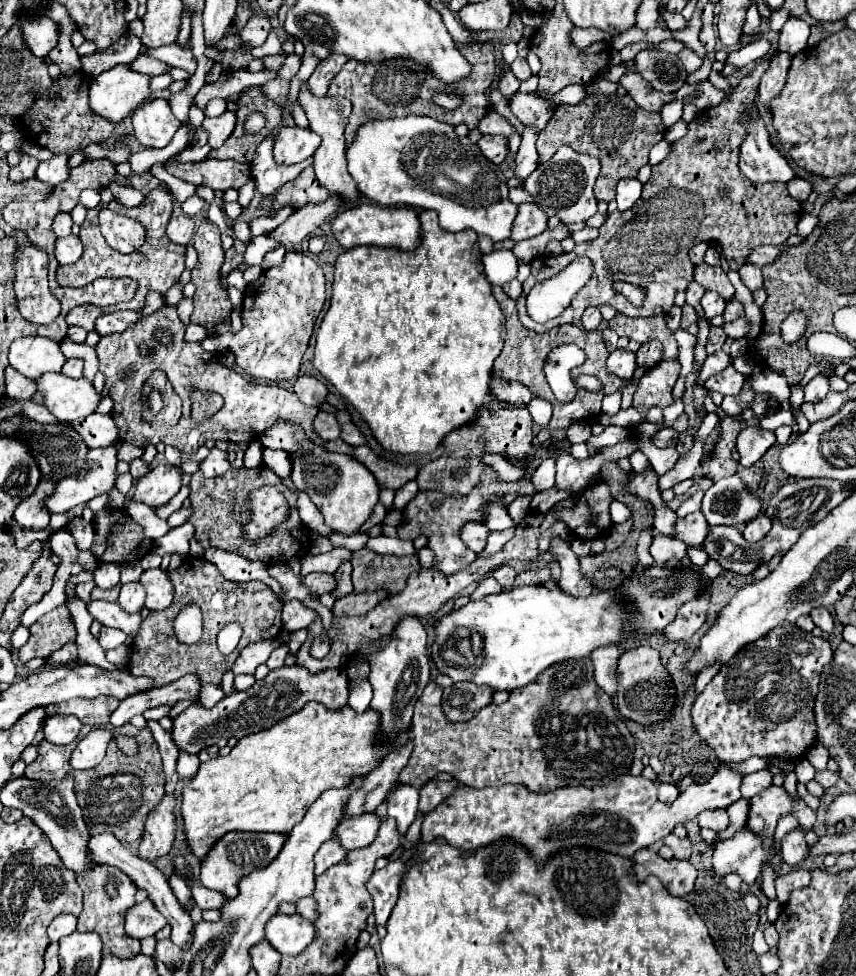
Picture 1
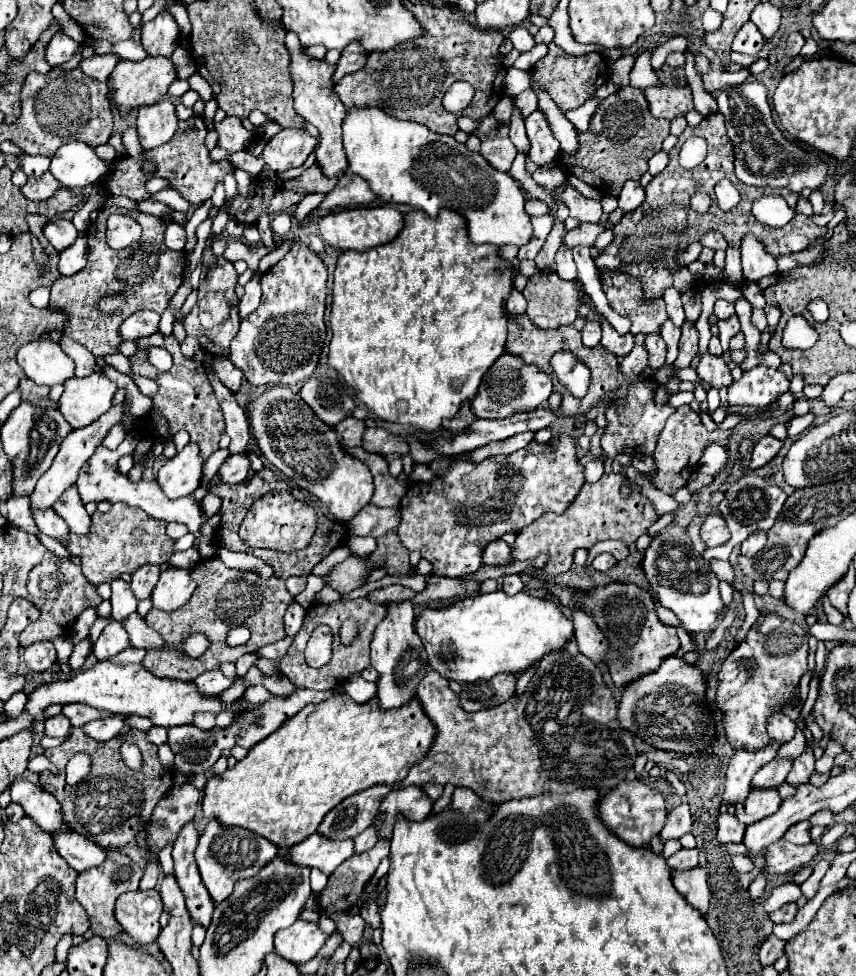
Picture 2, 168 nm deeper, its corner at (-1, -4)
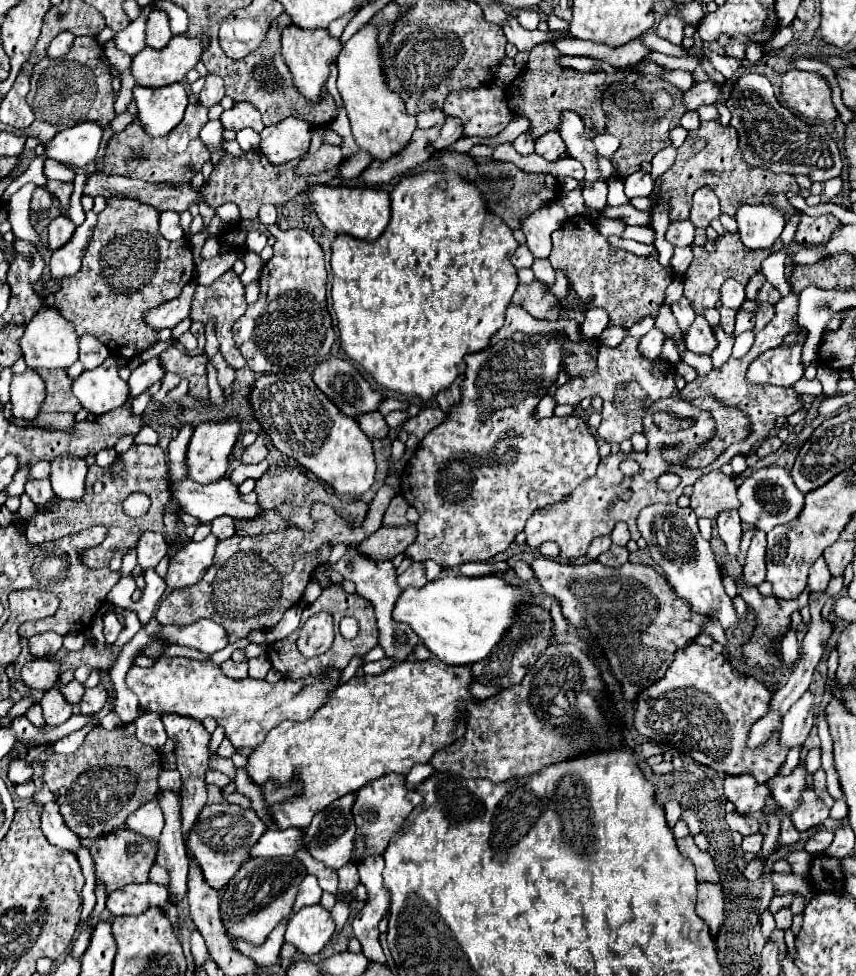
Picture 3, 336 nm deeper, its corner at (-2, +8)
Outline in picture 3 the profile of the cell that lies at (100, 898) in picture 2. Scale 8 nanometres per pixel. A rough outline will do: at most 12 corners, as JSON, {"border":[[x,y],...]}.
{"border":[[115,830],[91,846],[105,894],[147,882],[155,844]]}

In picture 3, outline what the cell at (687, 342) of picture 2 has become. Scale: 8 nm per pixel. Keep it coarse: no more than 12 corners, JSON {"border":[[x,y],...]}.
{"border":[[739,234],[693,248],[683,296],[697,316],[727,278],[745,284],[769,252],[747,252]]}

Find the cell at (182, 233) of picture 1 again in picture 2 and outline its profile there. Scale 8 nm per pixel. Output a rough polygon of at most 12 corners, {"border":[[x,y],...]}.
{"border":[[176,222],[168,224],[164,244],[170,250],[184,250],[186,232]]}

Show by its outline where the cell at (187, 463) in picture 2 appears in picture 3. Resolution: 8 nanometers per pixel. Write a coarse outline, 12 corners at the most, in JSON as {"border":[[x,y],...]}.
{"border":[[239,420],[199,424],[187,446],[187,476],[221,480]]}

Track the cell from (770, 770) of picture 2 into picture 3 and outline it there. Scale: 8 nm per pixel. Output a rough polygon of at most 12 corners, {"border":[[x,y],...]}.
{"border":[[813,694],[783,716],[779,744],[803,746],[815,724]]}

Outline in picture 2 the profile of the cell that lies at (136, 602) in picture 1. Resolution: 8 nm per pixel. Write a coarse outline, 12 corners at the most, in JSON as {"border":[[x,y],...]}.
{"border":[[144,564],[132,574],[138,600],[150,598],[160,566]]}

